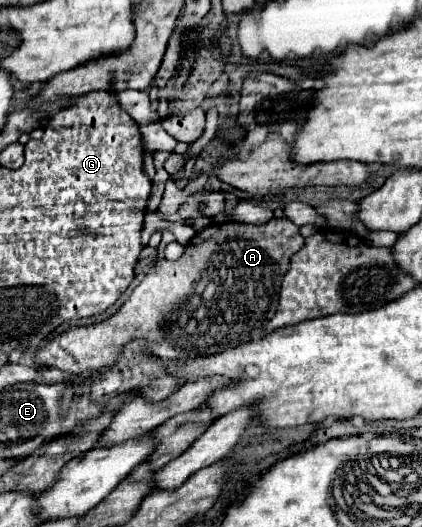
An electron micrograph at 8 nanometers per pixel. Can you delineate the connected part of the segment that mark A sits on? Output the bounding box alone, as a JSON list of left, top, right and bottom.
[34,219,304,375]

